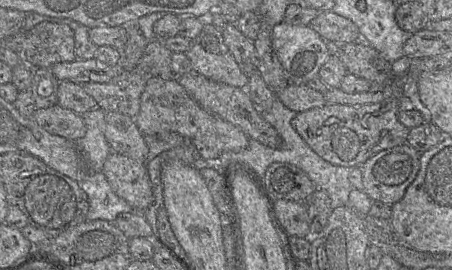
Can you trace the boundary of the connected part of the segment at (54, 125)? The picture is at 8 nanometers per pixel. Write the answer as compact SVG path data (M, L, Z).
M58 104L44 109L36 109L32 118L44 130L77 142L86 134L86 125L81 115Z

